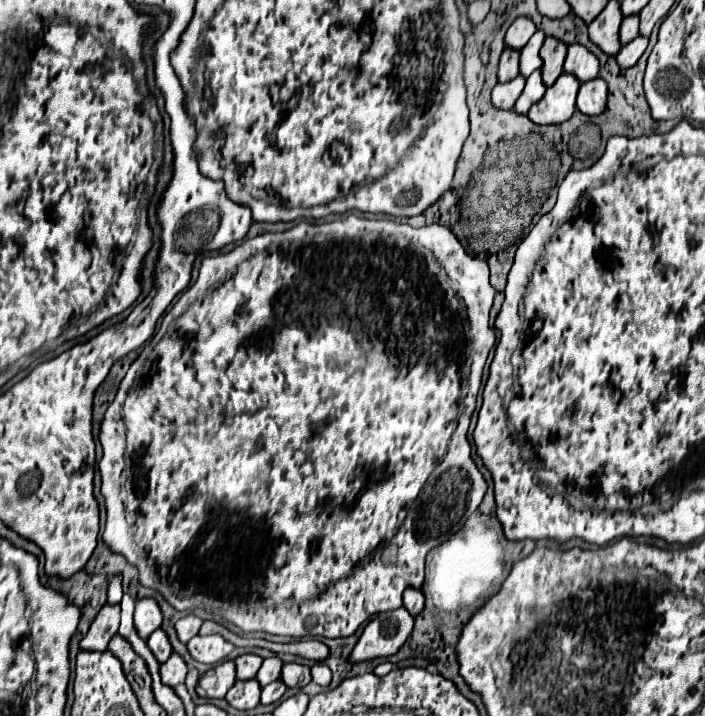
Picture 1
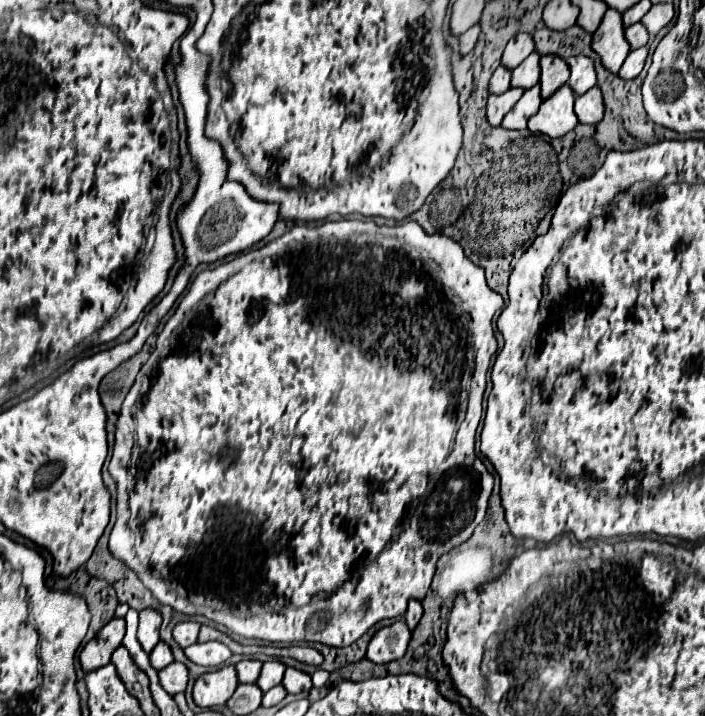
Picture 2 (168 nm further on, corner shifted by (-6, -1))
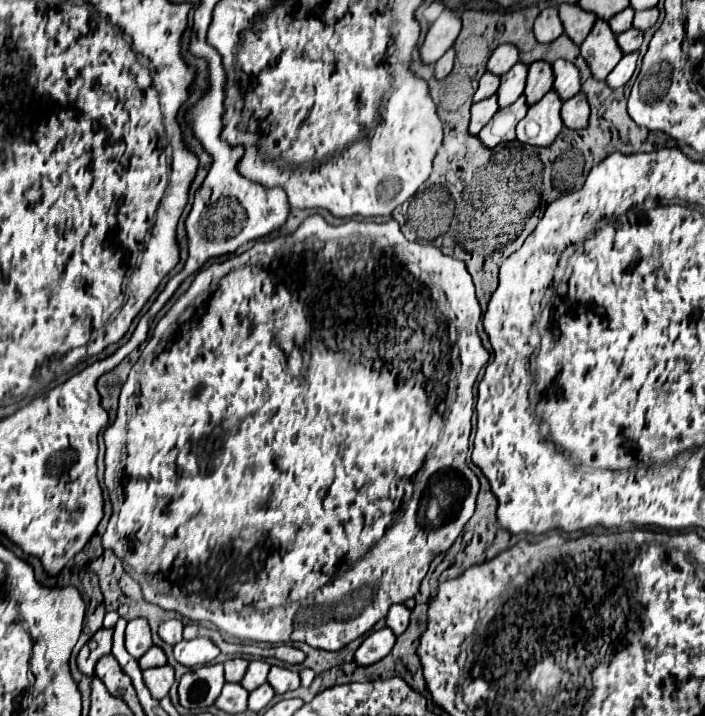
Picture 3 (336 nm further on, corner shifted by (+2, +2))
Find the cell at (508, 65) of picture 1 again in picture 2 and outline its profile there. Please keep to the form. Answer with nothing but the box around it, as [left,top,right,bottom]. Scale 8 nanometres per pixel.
[488,66,510,94]

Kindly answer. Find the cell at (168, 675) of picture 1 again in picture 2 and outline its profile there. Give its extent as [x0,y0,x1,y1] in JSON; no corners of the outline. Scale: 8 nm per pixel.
[158,662,188,696]

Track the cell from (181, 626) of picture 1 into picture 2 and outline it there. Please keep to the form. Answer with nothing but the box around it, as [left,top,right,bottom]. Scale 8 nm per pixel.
[172,622,200,648]

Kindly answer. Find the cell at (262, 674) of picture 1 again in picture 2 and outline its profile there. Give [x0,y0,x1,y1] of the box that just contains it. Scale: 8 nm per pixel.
[256,660,286,692]

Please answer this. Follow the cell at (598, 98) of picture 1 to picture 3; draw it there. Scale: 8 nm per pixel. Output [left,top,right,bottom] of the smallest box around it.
[562,93,590,129]

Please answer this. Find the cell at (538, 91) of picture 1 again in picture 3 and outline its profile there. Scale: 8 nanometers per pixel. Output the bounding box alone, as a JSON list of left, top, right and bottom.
[478,95,528,147]

